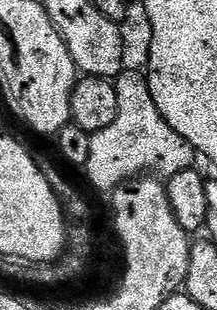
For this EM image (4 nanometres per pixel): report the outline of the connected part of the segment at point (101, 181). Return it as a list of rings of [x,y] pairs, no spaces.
[[[124,69],[114,79],[114,84],[117,88],[117,116],[109,128],[101,128],[101,132],[91,136],[89,164],[85,168],[88,180],[99,190],[114,192],[140,176],[170,176],[192,169],[197,161],[195,149],[177,136],[177,132],[165,124],[165,116],[157,112],[146,73],[142,69]]]

